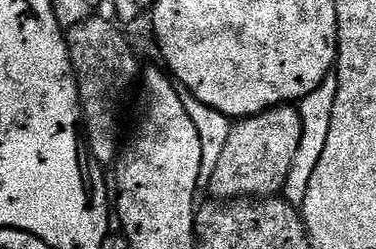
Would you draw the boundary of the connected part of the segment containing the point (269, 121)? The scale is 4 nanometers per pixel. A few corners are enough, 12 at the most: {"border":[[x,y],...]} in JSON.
{"border":[[298,107],[236,119],[214,199],[282,193],[301,146]]}

